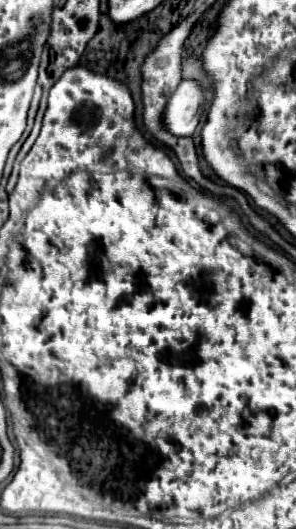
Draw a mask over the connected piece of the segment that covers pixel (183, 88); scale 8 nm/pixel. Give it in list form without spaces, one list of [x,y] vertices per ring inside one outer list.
[[[181,81],[163,111],[163,127],[175,137],[191,137],[203,111],[203,89],[197,81]]]

